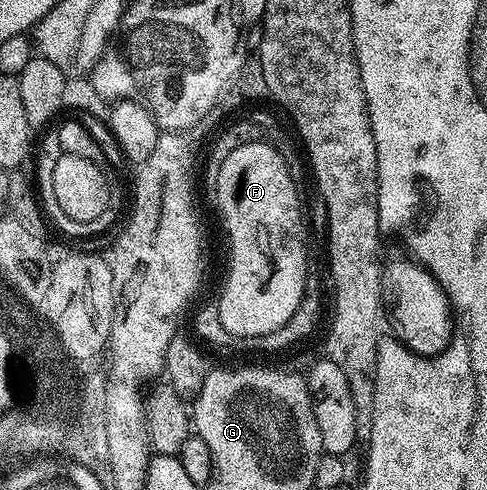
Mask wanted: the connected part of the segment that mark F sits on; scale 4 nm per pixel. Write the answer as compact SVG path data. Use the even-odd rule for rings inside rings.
M239 147L236 155L226 157L218 169L218 179L215 181L214 190L216 190L216 207L219 217L228 218L228 227L230 228L230 254L232 260L228 263L228 280L224 283L224 292L218 297L219 318L227 333L235 335L237 332L259 333L268 331L270 325L279 325L284 323L284 318L292 315L292 306L296 299L300 299L300 244L304 242L303 235L300 234L300 214L296 211L296 195L292 195L292 183L288 183L288 175L284 175L284 163L268 151L268 147Z

